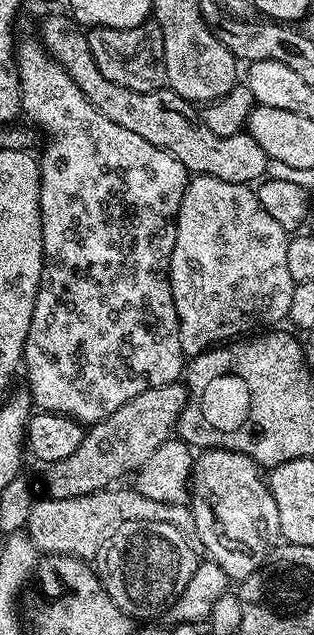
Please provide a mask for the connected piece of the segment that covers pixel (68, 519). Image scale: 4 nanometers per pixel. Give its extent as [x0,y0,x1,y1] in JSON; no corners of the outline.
[26,487,192,561]

